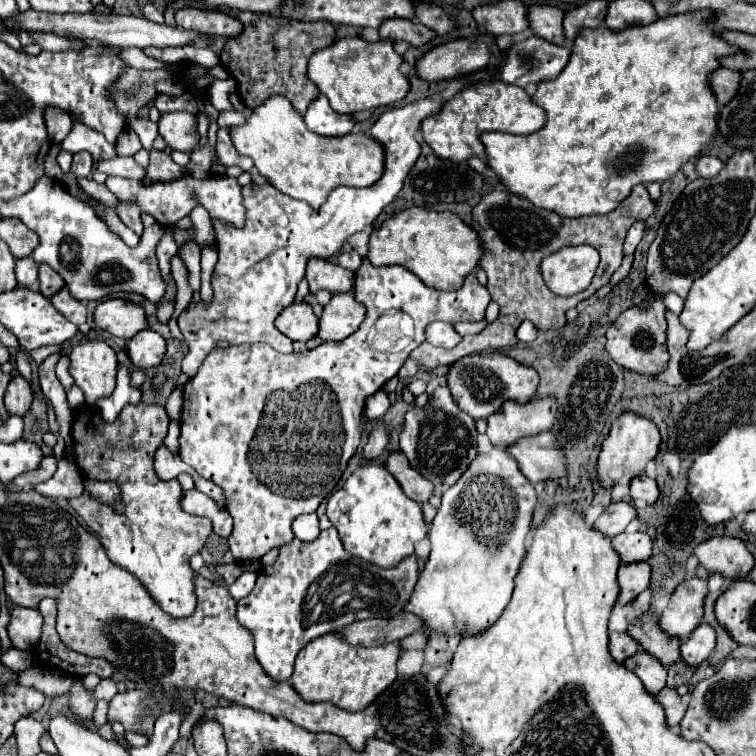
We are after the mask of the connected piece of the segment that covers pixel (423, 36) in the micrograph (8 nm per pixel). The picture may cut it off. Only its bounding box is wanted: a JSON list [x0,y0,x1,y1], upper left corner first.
[378,18,436,46]

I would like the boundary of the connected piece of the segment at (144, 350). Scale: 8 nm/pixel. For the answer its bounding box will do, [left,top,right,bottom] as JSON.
[126,330,166,368]

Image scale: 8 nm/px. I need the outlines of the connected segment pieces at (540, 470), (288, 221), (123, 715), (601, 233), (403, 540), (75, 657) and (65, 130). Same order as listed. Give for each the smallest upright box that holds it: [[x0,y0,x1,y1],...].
[[510,432,566,482],[178,98,440,378],[108,690,154,736],[398,184,656,380],[326,460,428,568],[34,598,114,678],[44,108,72,144]]

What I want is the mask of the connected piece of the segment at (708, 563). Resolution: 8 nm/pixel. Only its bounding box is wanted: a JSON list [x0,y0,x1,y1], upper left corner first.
[694,536,754,578]

